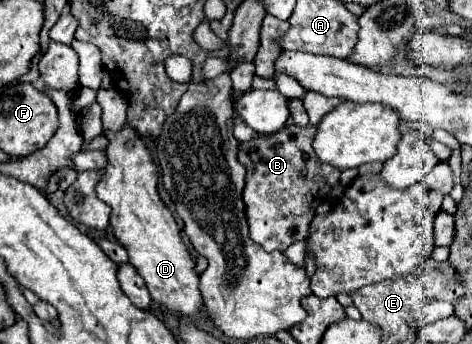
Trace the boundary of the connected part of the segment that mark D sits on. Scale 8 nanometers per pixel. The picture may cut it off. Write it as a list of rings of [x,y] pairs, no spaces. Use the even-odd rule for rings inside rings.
[[[130,126],[116,134],[104,134],[110,140],[108,148],[104,150],[108,156],[108,166],[104,168],[104,176],[96,192],[98,198],[112,208],[110,224],[114,228],[114,236],[128,250],[128,260],[144,278],[152,300],[168,312],[196,318],[198,312],[202,312],[202,296],[198,290],[200,276],[194,272],[194,258],[182,242],[180,228],[174,222],[172,212],[158,196],[158,168],[152,162],[148,148],[142,140],[138,140]],[[126,140],[132,140],[134,148],[126,148]]]

